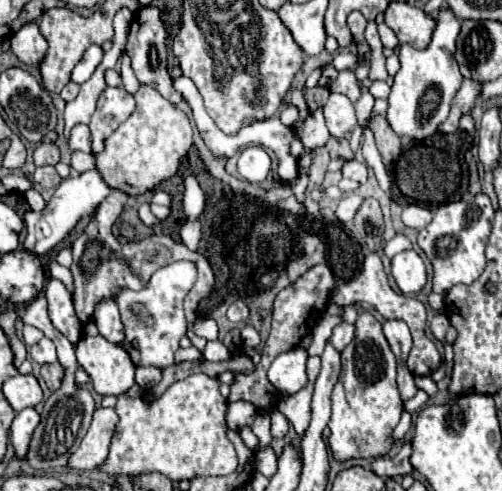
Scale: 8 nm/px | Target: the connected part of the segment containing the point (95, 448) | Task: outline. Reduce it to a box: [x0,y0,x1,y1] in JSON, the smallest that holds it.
[68,407,118,471]

